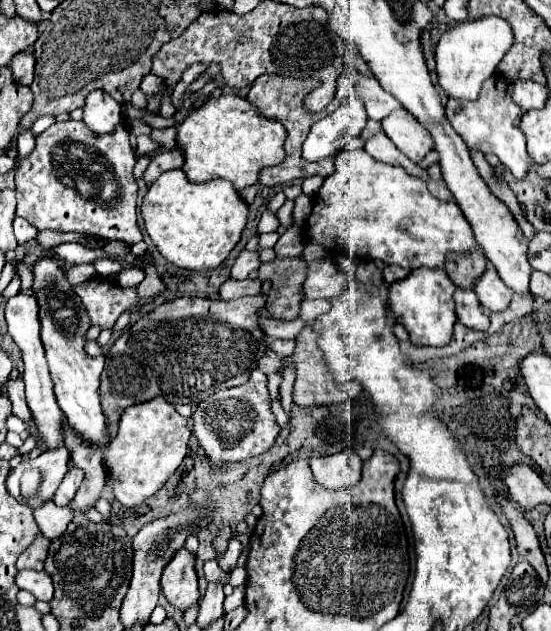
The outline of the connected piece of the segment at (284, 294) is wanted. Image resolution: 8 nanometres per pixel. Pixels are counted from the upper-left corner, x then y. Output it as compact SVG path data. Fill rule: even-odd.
M274 257L270 263L262 263L258 279L272 281L266 309L284 321L296 319L300 313L306 275L308 263L304 257Z

